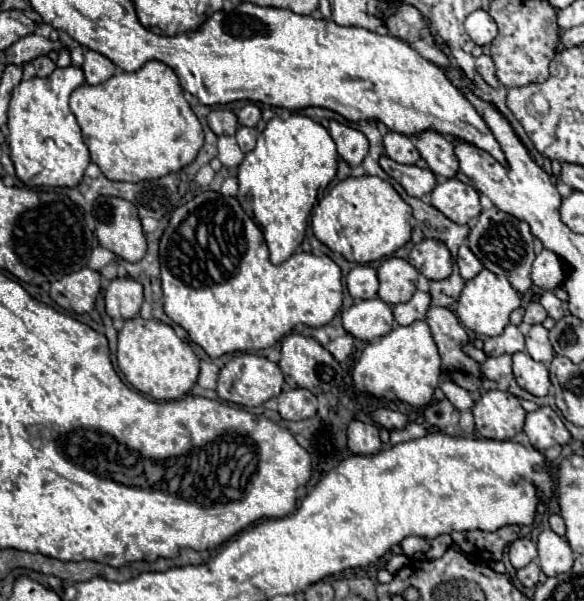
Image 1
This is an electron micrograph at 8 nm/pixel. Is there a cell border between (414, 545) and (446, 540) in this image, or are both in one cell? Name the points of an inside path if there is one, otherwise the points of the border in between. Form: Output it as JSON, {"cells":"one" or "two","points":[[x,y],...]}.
{"cells":"two","points":[[426,554],[426,551],[430,549],[429,540]]}

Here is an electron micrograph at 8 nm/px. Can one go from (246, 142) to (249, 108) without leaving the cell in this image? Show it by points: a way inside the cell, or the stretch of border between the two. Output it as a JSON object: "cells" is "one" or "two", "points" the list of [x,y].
{"cells":"two","points":[[239,126],[256,128]]}

